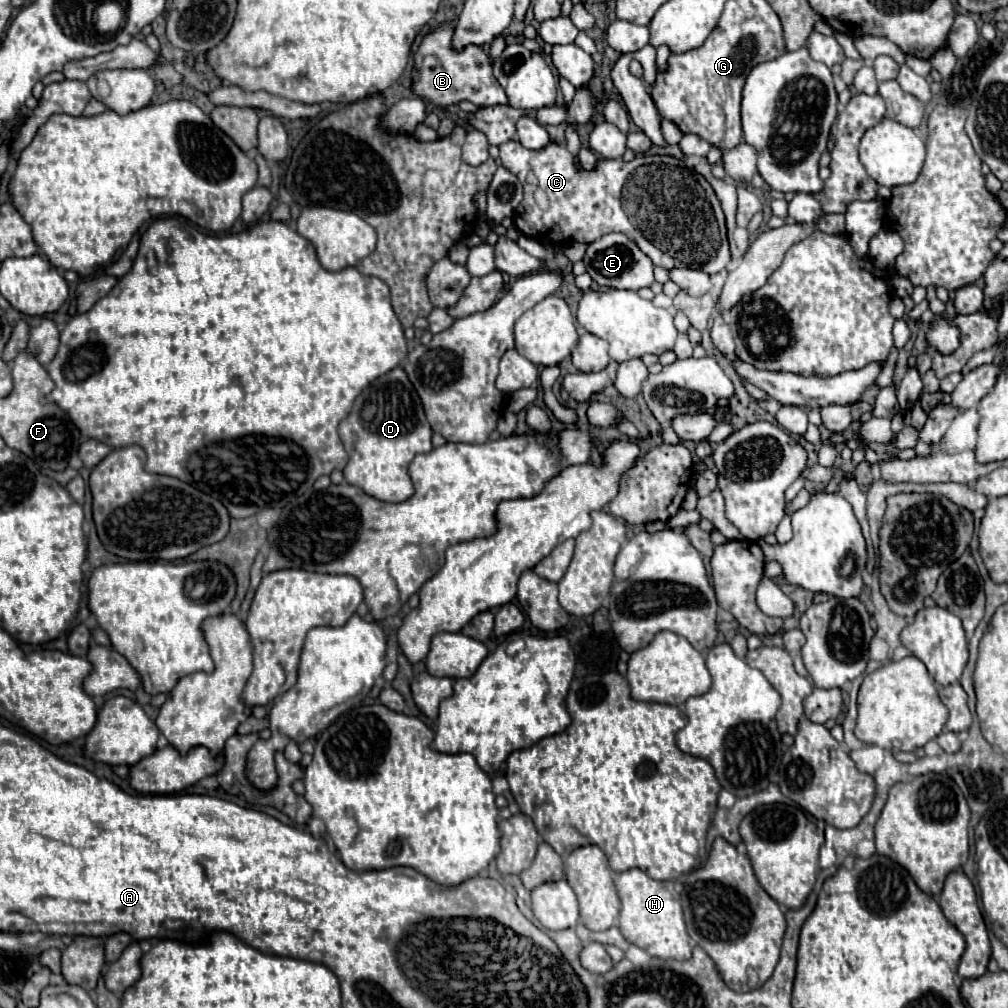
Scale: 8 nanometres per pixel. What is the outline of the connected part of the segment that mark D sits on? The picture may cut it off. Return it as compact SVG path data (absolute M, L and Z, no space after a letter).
M401 366L373 380L355 398L347 418L339 422L339 436L349 454L343 476L349 484L383 502L405 502L413 494L407 474L409 462L433 448L431 426L423 414L421 400Z

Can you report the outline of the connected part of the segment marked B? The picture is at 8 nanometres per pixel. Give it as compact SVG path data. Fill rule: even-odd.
M443 22L433 32L423 36L417 52L415 52L415 70L417 76L413 78L411 90L425 102L433 102L439 108L459 104L461 100L469 100L477 106L497 106L507 104L507 96L501 90L501 84L493 76L491 58L483 50L483 46L469 44L461 52L451 46L453 40L453 26L451 22Z

